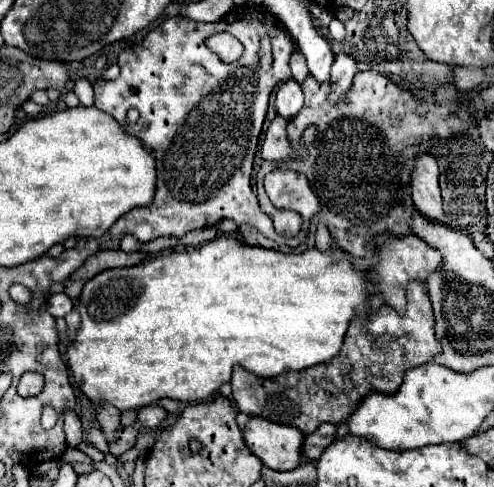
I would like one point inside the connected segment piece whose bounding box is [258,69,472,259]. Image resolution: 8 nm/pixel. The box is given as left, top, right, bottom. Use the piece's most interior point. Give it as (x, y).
(359, 166)

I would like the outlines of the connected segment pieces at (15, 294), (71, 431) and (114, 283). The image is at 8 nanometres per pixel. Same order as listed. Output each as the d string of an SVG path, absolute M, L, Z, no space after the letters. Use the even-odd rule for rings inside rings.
M13 284L9 288L11 298L19 304L25 305L31 300L30 291L21 284Z
M68 411L64 415L64 431L66 431L66 439L68 439L70 447L76 447L82 441L84 429L82 429L82 423L74 411Z
M218 237L198 249L172 251L168 255L158 255L142 265L124 267L124 269L108 269L92 277L84 285L82 295L80 295L78 311L80 311L82 323L76 331L76 339L66 345L68 367L72 371L76 385L94 407L104 407L108 403L120 411L128 411L128 409L140 409L146 405L156 405L164 397L176 399L176 401L202 401L210 397L212 393L216 393L222 383L230 381L234 365L242 365L258 377L276 377L286 371L298 371L310 365L330 361L342 347L350 319L356 313L364 315L368 311L366 299L370 291L372 291L372 283L364 277L364 273L360 273L352 265L350 257L342 253L338 247L334 247L332 253L320 253L318 249L308 249L298 255L286 255L286 253L278 253L278 251L270 251L262 247L250 247L232 237Z

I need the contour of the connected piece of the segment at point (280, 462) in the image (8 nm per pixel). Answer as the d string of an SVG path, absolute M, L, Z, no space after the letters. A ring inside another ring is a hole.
M250 417L244 427L244 443L248 449L262 459L270 469L288 471L300 463L300 443L304 433L296 427L270 423L262 417Z

